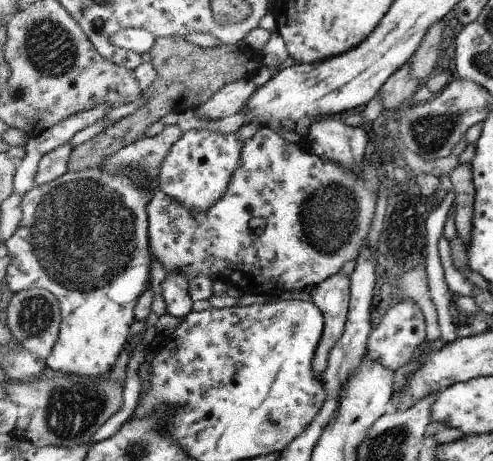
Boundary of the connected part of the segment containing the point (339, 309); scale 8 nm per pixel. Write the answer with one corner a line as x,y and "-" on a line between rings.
340,272
326,278
311,290
311,301
324,316
323,333
312,361
312,372
318,380
323,380
322,374
328,368
328,354
344,334
349,311
350,285
350,275

